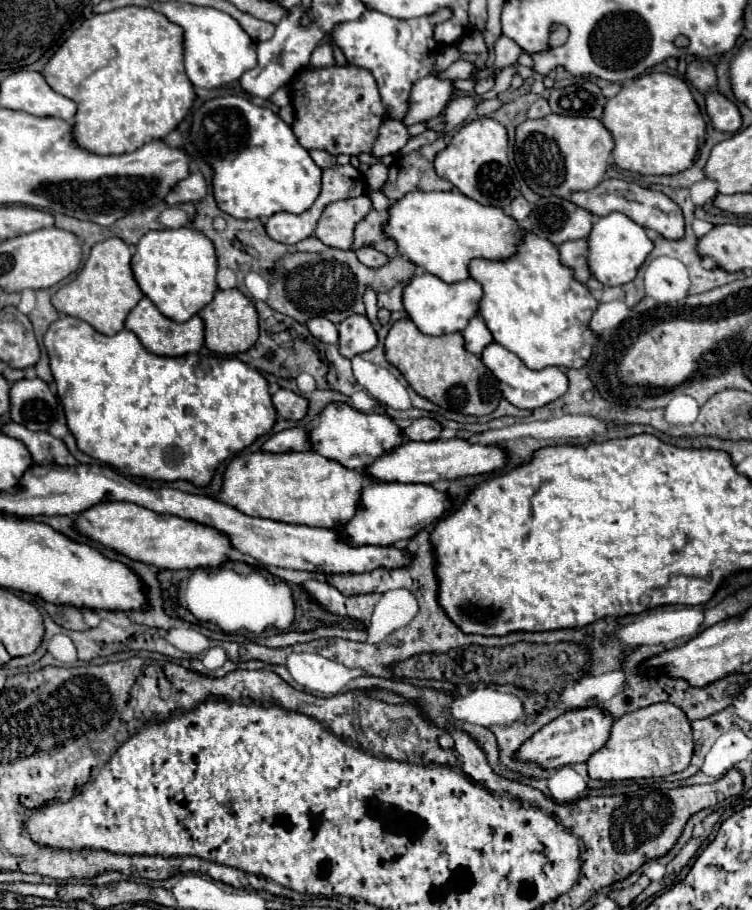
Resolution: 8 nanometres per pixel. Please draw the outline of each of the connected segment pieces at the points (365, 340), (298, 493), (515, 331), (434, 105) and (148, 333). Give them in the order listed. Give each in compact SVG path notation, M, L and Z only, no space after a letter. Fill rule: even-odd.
M349 316L339 324L339 352L345 358L365 354L377 346L377 334L367 316Z
M255 452L237 456L225 470L223 490L217 500L247 516L271 518L287 524L341 528L361 510L361 492L373 478L365 470L351 470L319 452Z
M525 232L525 238L513 258L503 262L473 260L469 264L469 272L471 278L483 286L483 300L479 304L479 314L485 318L485 324L491 330L495 342L501 344L503 348L509 348L513 354L521 356L527 368L533 370L543 370L547 366L583 368L589 362L593 346L601 340L589 328L589 318L597 310L599 302L593 298L591 290L585 284L575 280L573 268L561 264L559 248L553 242L533 236L531 232Z
M429 74L413 84L413 96L409 98L409 116L405 116L403 122L411 126L441 114L457 92L453 82L455 80L451 78L439 78L435 74Z
M143 296L141 302L129 312L127 320L125 320L125 328L135 332L137 338L141 340L141 344L153 352L153 354L159 354L159 356L183 356L183 354L191 354L191 352L199 352L199 348L203 346L203 320L199 316L193 316L191 320L179 324L179 322L173 322L169 320L167 316L163 316L155 304Z

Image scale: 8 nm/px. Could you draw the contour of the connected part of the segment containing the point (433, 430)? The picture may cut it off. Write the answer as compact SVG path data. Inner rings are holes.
M421 418L421 420L415 420L409 428L405 428L405 436L409 440L437 440L441 436L441 430L443 426L435 420L435 418Z

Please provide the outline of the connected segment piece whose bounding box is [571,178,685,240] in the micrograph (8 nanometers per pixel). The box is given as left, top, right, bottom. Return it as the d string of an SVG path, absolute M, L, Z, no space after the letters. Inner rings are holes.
M607 178L597 188L593 188L593 190L573 192L571 194L571 202L581 206L581 208L585 208L585 210L589 210L595 216L607 216L611 212L623 212L633 222L637 222L639 226L657 230L659 234L663 234L669 240L681 240L685 236L685 220L683 220L681 208L669 196L665 196L663 192L641 188L641 186L633 184L633 182Z

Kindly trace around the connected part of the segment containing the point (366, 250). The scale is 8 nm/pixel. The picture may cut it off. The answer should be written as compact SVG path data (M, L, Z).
M363 246L363 248L355 250L355 254L357 254L359 262L365 264L365 266L369 266L369 268L379 268L379 266L383 266L383 264L389 262L389 258L383 252L377 252L371 246Z

